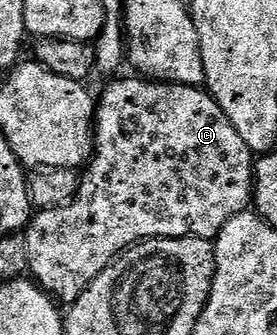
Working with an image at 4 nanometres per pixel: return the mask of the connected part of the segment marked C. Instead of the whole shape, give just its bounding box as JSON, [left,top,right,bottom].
[25,74,257,306]

